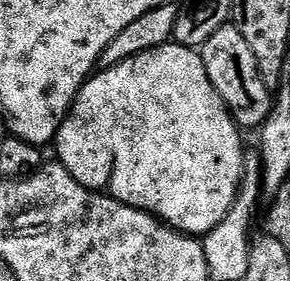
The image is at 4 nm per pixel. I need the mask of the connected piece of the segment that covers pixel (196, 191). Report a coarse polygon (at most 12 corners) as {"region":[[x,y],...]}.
{"region":[[173,41],[99,70],[60,125],[89,191],[204,237],[242,135]]}

